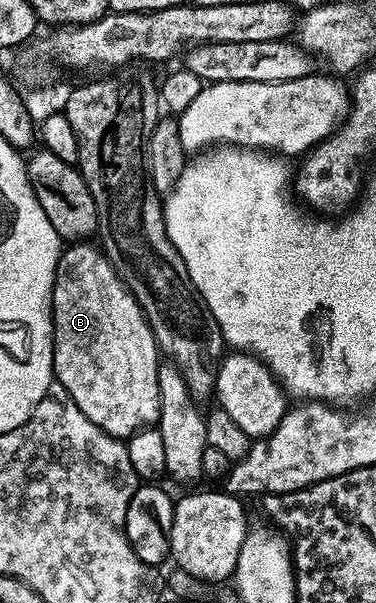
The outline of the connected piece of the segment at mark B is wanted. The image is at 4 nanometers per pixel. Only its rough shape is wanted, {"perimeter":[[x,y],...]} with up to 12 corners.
{"perimeter":[[93,243],[57,258],[53,376],[128,439],[159,419],[159,350]]}

